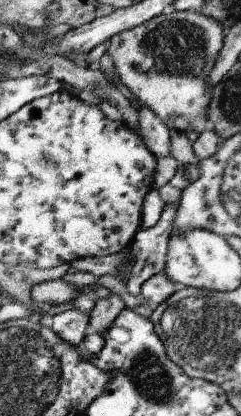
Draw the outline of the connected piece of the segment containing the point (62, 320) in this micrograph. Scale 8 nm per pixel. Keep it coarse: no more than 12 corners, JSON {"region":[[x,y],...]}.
{"region":[[72,309],[49,318],[61,341],[82,345],[87,312]]}

